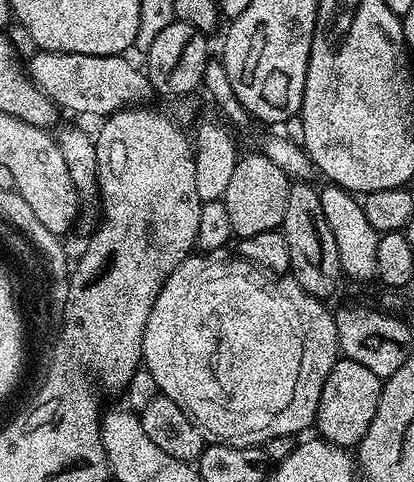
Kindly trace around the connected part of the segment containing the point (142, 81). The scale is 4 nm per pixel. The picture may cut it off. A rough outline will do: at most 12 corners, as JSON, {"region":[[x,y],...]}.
{"region":[[36,52],[27,74],[60,108],[108,117],[147,79],[125,55]]}

